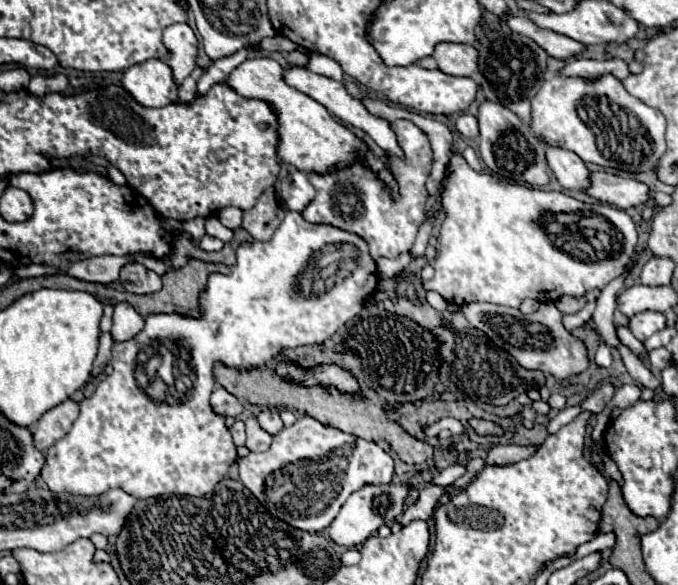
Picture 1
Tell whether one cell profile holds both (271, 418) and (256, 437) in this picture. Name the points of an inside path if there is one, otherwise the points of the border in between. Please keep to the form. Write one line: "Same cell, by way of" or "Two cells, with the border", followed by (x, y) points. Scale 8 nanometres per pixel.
Two cells, with the border (257, 419), (259, 425), (261, 425), (261, 427), (265, 431), (267, 431), (267, 433), (269, 433), (269, 435), (273, 436)

